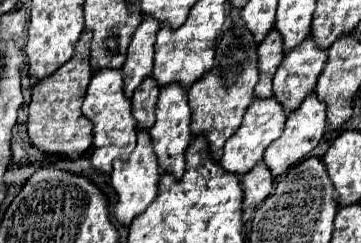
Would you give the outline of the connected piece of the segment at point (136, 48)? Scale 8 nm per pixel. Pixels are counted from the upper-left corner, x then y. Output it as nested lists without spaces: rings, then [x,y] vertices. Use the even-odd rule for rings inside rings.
[[[143,17],[141,25],[137,27],[129,51],[127,61],[123,65],[123,77],[125,77],[125,93],[129,97],[139,87],[139,83],[151,75],[153,69],[153,47],[155,47],[155,35],[159,31],[159,21],[155,17]]]

